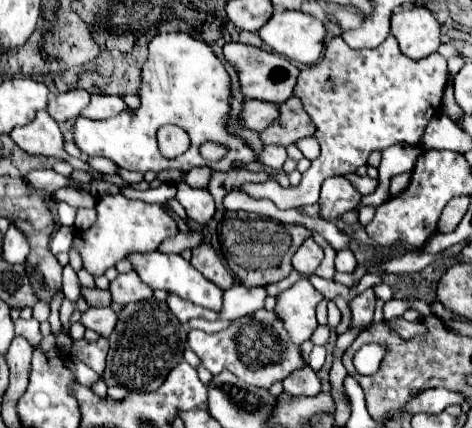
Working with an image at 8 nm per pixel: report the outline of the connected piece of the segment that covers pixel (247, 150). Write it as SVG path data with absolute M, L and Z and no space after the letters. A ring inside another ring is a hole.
M158 34L148 44L148 60L142 66L140 82L140 108L124 110L122 114L92 122L88 118L76 118L74 142L76 146L90 156L104 156L116 162L120 168L134 172L160 172L166 168L192 170L196 166L208 166L218 172L236 170L236 162L250 164L256 158L254 150L238 134L228 132L228 114L230 114L230 76L224 64L214 56L212 48L190 34ZM174 124L190 134L190 150L182 156L168 160L160 154L156 144L156 132L160 126ZM204 142L220 142L228 148L228 156L220 164L208 162L200 156L198 148Z

